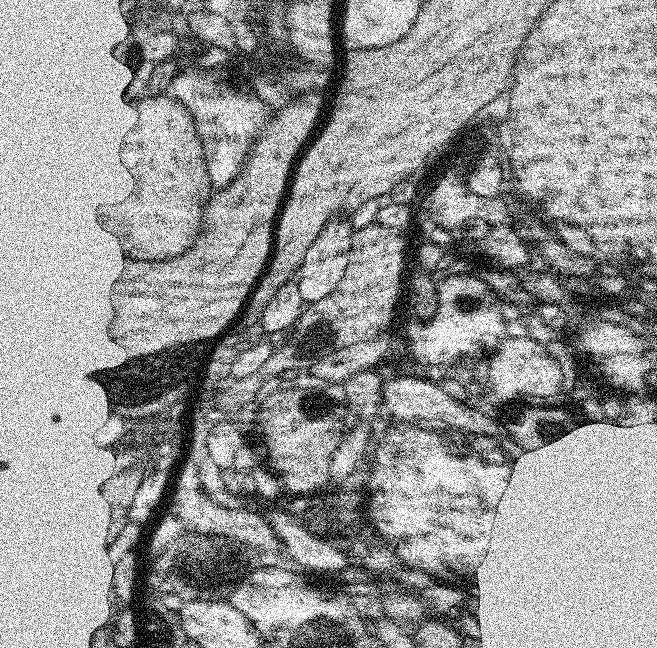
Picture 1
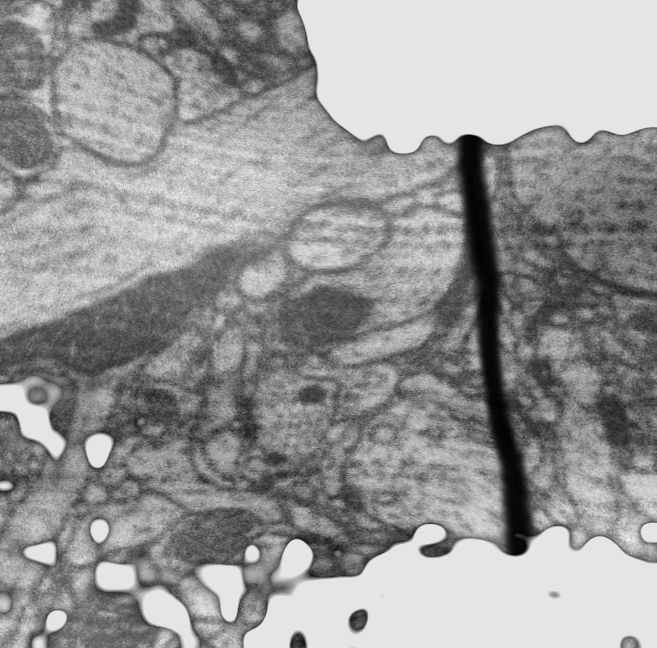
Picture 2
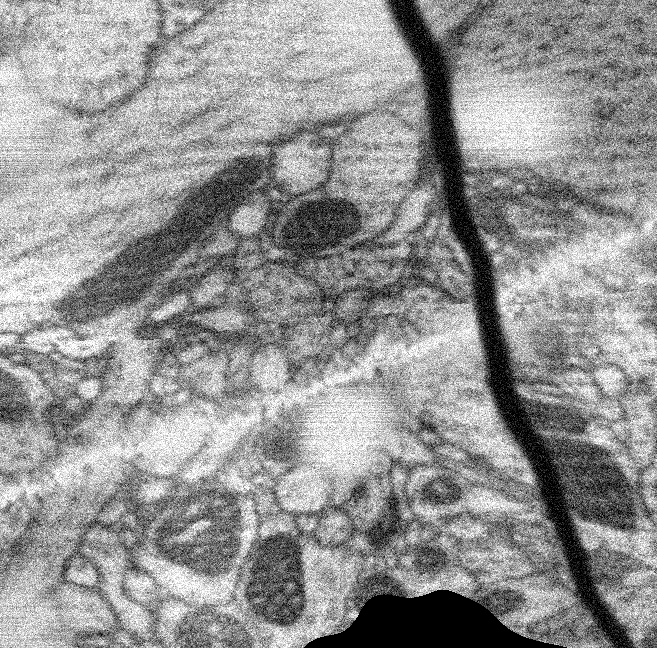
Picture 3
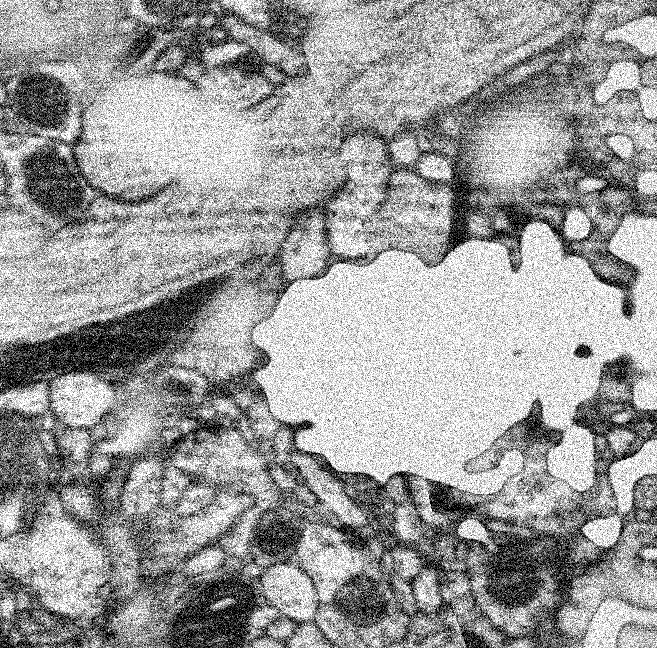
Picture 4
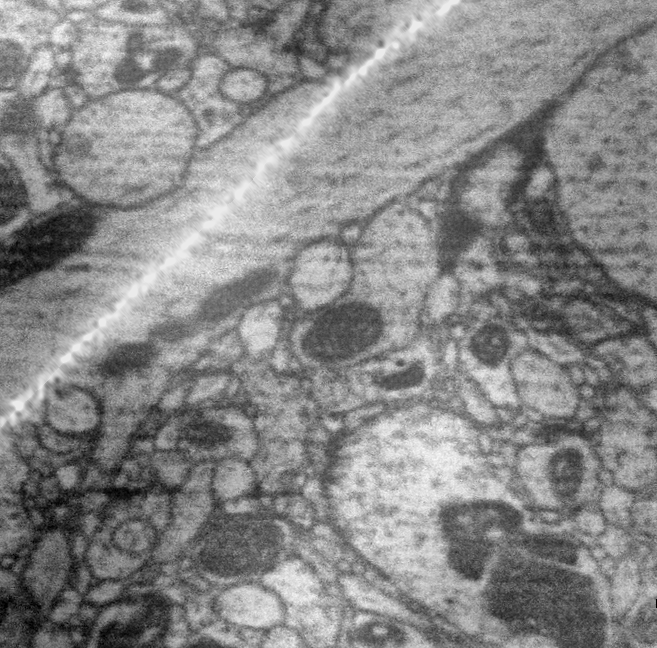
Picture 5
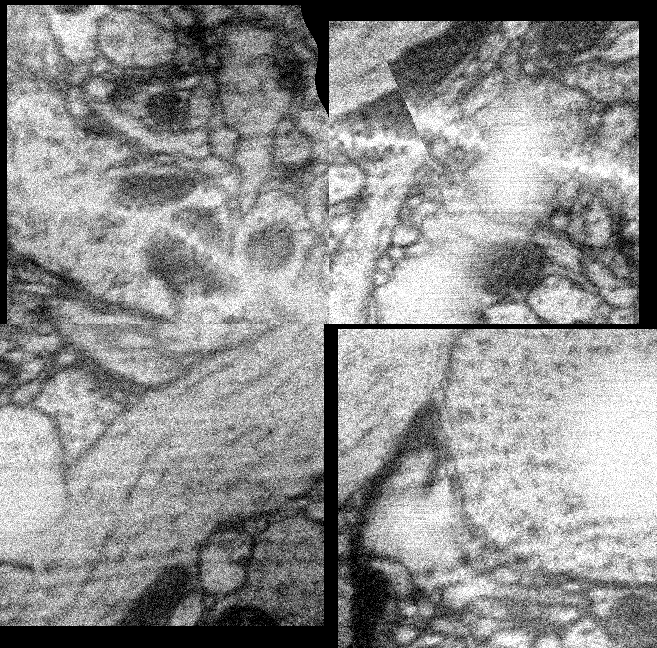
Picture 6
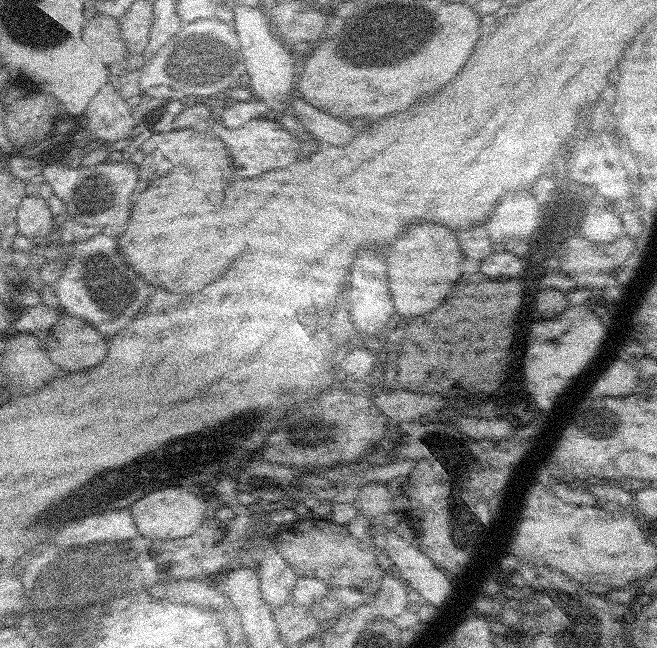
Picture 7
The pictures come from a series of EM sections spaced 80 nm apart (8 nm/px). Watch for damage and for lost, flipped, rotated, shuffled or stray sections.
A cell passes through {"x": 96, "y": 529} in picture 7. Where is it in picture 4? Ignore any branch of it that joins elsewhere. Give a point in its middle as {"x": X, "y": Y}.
{"x": 34, "y": 400}

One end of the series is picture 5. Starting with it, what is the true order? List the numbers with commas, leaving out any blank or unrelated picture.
5, 3, 6, 2, 1, 4, 7

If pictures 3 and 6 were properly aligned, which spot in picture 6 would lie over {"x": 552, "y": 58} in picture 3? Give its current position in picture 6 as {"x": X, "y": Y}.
{"x": 514, "y": 447}

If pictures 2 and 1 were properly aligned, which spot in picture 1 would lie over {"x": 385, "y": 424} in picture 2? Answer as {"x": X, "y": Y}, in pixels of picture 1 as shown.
{"x": 393, "y": 441}

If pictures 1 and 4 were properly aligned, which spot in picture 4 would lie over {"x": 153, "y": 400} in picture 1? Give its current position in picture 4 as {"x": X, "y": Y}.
{"x": 146, "y": 367}

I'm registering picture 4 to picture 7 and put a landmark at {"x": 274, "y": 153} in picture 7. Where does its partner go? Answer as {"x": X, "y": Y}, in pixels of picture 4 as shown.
{"x": 238, "y": 103}

